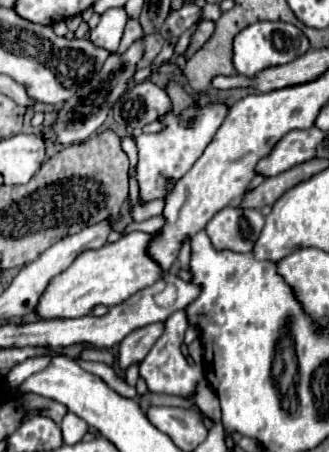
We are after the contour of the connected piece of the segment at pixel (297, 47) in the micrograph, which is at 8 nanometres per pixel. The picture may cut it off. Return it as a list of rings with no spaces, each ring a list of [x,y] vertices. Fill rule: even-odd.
[[[255,22],[247,28],[243,28],[235,38],[233,38],[233,66],[239,74],[243,76],[253,76],[261,72],[263,68],[269,66],[279,66],[287,64],[301,54],[305,54],[309,48],[307,38],[303,32],[287,22]]]

